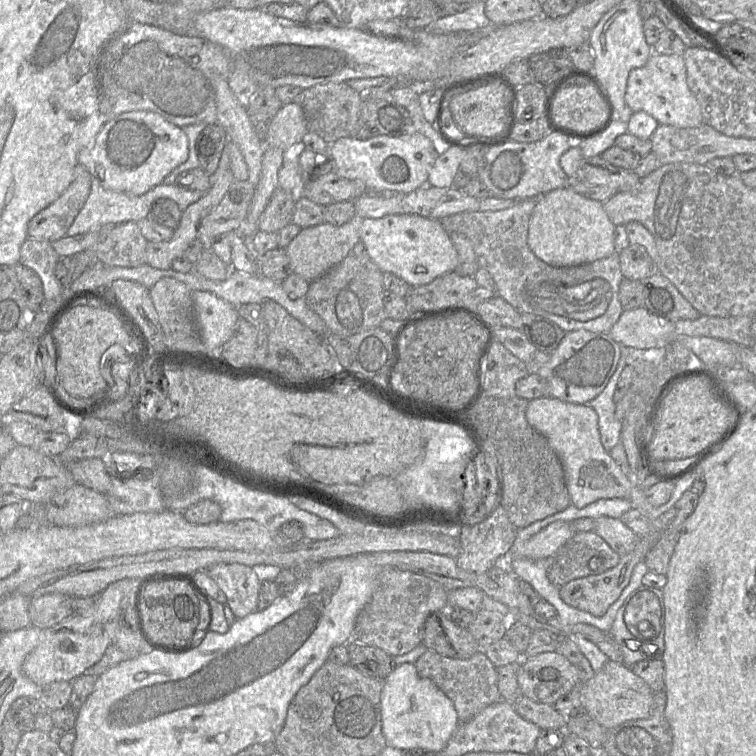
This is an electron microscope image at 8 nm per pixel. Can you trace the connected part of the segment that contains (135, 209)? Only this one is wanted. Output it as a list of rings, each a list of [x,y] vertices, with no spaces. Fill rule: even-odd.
[[[91,177],[91,188],[88,198],[67,230],[66,236],[76,236],[101,228],[105,225],[117,225],[126,222],[138,222],[149,217],[153,204],[159,199],[172,199],[183,212],[198,201],[207,191],[193,191],[178,185],[156,185],[141,196],[106,189],[99,179]]]

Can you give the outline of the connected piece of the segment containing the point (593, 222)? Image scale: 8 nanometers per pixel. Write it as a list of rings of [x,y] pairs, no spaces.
[[[567,186],[536,200],[529,223],[528,245],[540,260],[551,266],[580,266],[607,258],[615,252],[615,228],[603,203],[578,194]]]

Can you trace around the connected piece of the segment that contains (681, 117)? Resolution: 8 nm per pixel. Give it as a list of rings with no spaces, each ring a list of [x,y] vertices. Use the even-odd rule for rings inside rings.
[[[652,52],[644,66],[630,72],[625,101],[628,113],[644,111],[655,118],[660,125],[694,128],[703,124],[700,104],[686,81],[683,55],[661,55]]]

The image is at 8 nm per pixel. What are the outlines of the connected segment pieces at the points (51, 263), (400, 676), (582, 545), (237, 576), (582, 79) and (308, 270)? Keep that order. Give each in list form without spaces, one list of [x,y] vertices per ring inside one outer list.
[[[27,238],[20,249],[22,265],[34,270],[41,279],[46,301],[52,301],[62,291],[62,286],[54,275],[56,263],[60,257],[51,242]]]
[[[412,663],[396,665],[384,680],[381,693],[381,717],[387,746],[403,751],[425,749],[439,753],[460,725],[453,702],[435,683],[422,677]]]
[[[594,531],[575,532],[575,534],[551,557],[546,559],[548,579],[557,587],[568,582],[601,574],[615,567],[621,557]]]
[[[239,563],[216,564],[200,571],[206,571],[224,592],[237,619],[257,610],[262,581],[252,567]]]
[[[584,75],[569,79],[552,105],[556,124],[576,131],[590,131],[607,118],[609,103],[595,82]]]
[[[356,214],[349,222],[341,226],[324,222],[302,228],[286,247],[293,273],[311,283],[337,266],[360,241],[363,220],[364,218]]]

